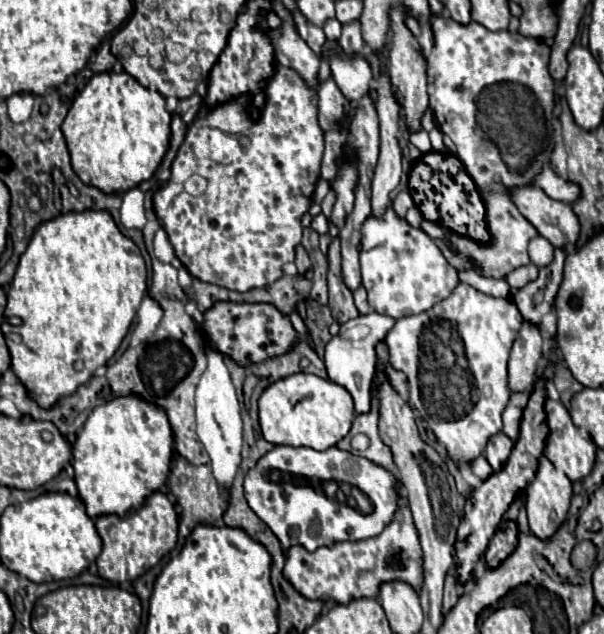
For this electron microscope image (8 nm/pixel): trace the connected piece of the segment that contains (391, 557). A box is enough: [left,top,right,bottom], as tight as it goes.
[282,485,424,605]

